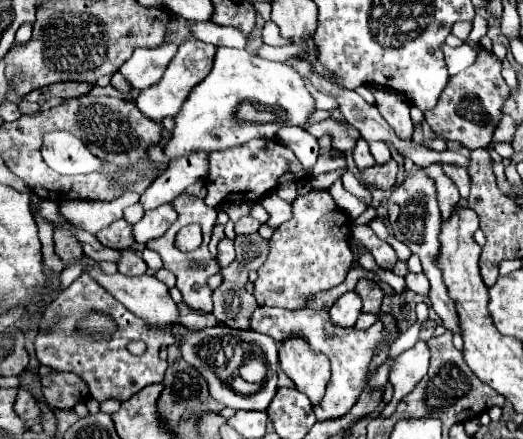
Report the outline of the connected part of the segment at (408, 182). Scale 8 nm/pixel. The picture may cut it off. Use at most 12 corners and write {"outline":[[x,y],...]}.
{"outline":[[424,169],[388,197],[392,233],[420,257],[430,303],[452,335],[458,313],[438,269],[440,207]]}

